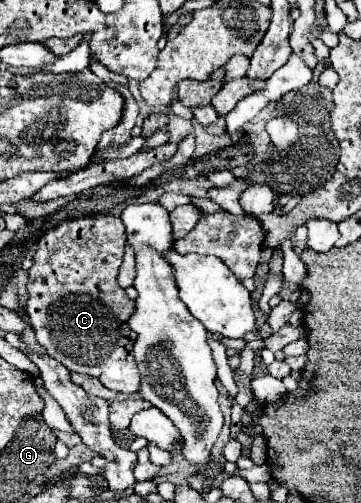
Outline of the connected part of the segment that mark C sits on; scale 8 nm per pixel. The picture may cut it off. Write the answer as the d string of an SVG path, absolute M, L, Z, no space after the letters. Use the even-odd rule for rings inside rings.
M115 215L71 219L55 229L49 229L39 239L37 251L33 255L33 267L29 269L27 281L29 299L25 303L25 313L29 315L37 343L47 351L47 355L63 363L69 371L93 375L105 387L133 395L139 389L139 371L133 359L135 333L125 327L127 319L131 317L133 301L117 283L117 271L125 253L125 241L125 225Z

